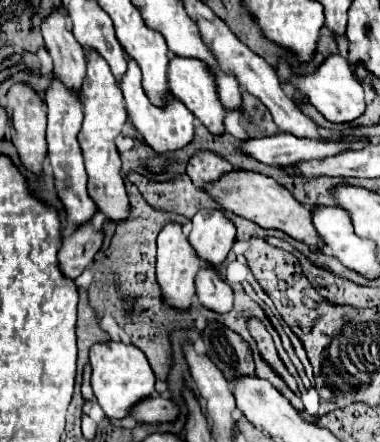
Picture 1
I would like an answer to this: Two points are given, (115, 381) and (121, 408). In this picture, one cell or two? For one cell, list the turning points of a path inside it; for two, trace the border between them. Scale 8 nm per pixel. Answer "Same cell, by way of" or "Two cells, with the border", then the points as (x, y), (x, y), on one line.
Same cell, by way of (117, 395)

